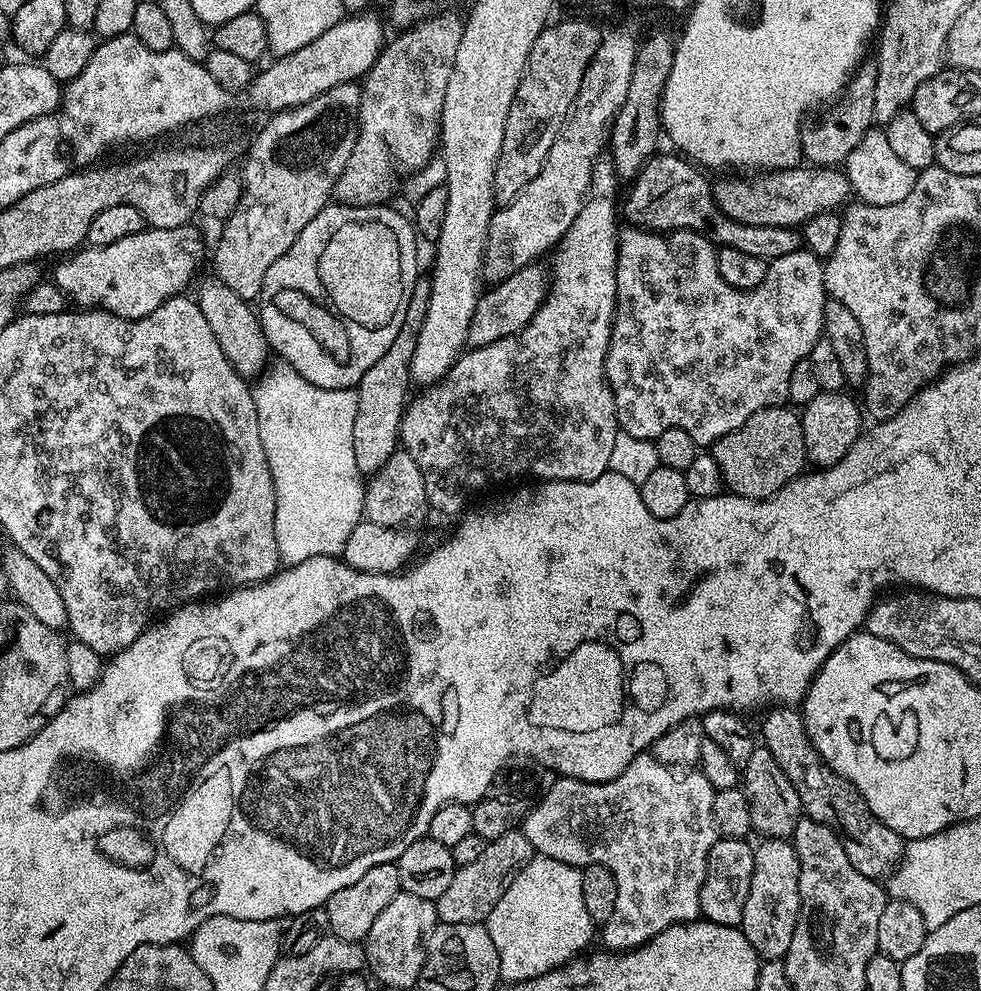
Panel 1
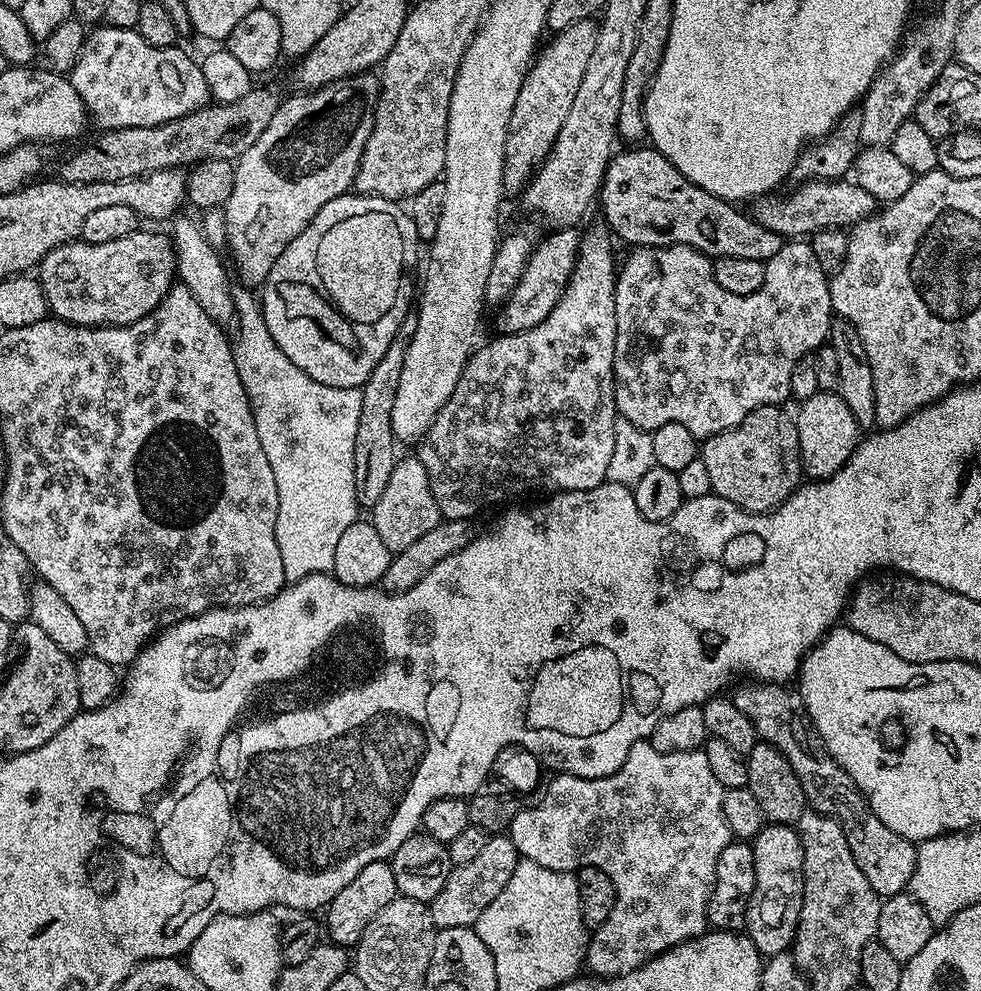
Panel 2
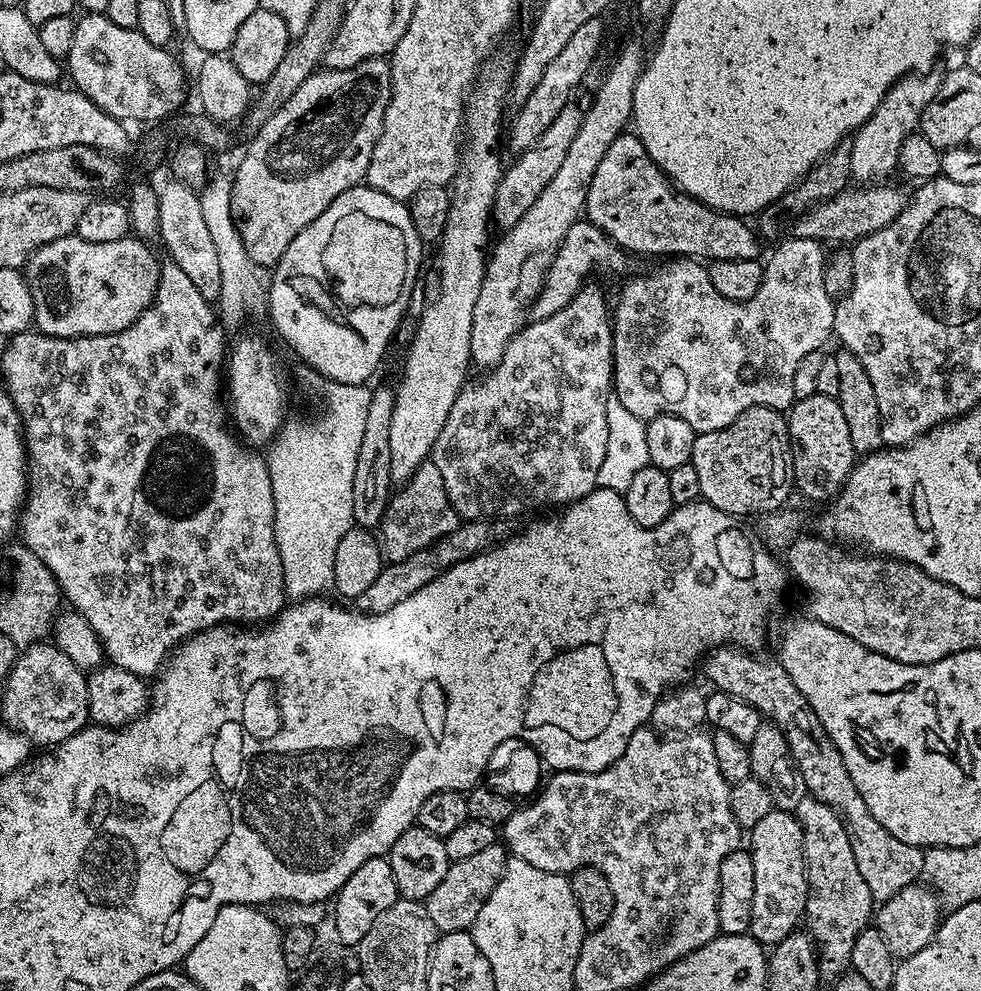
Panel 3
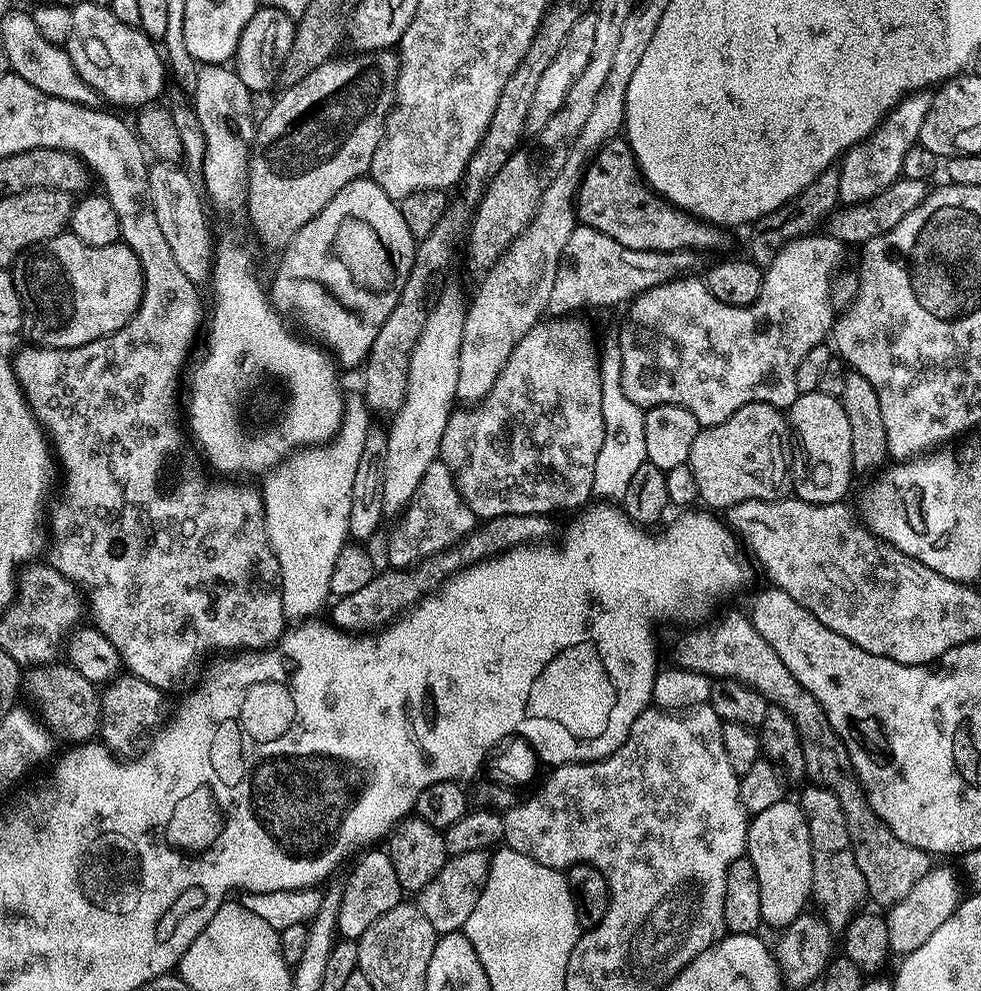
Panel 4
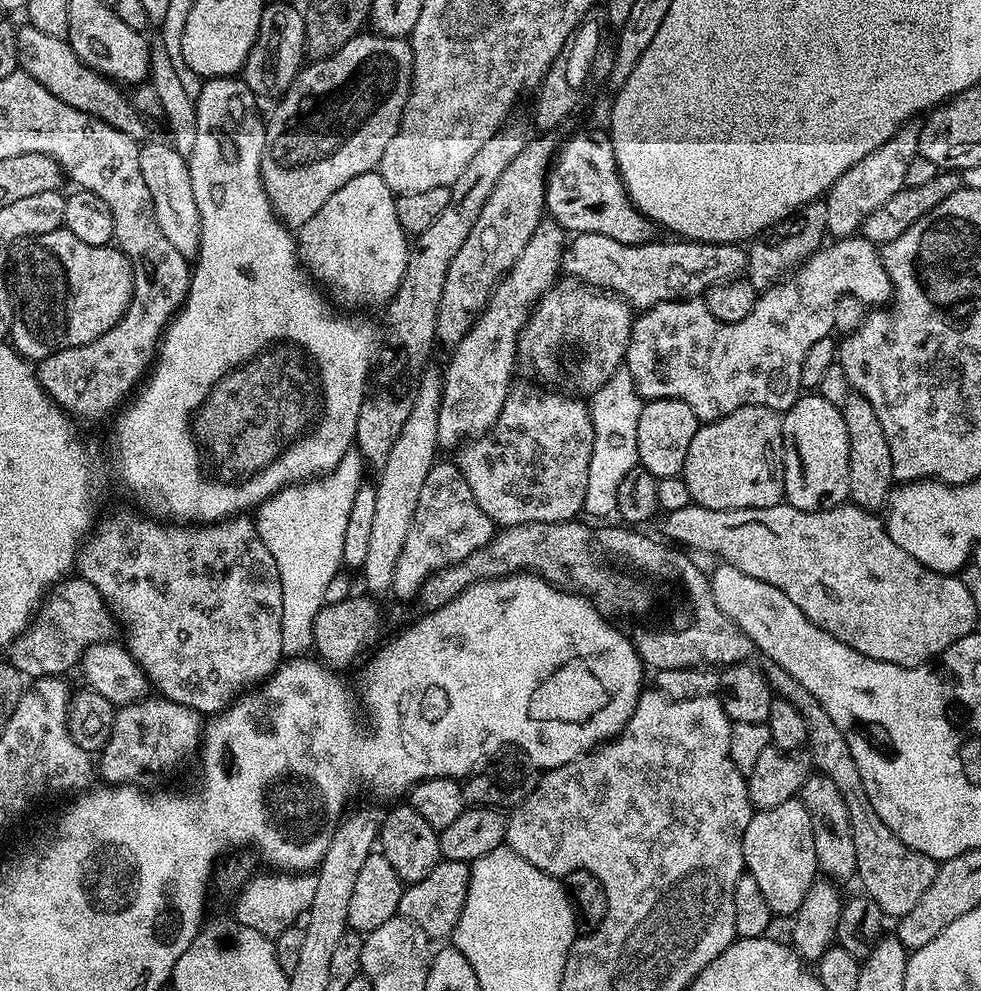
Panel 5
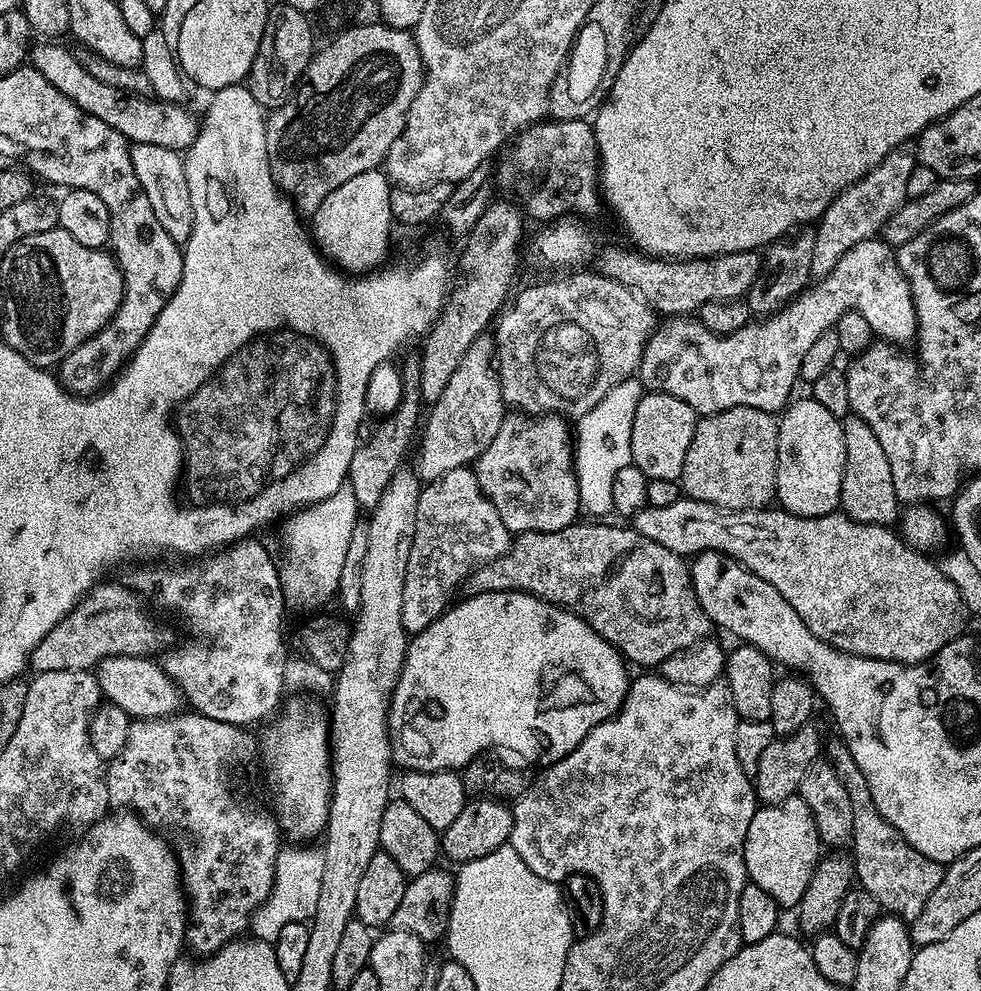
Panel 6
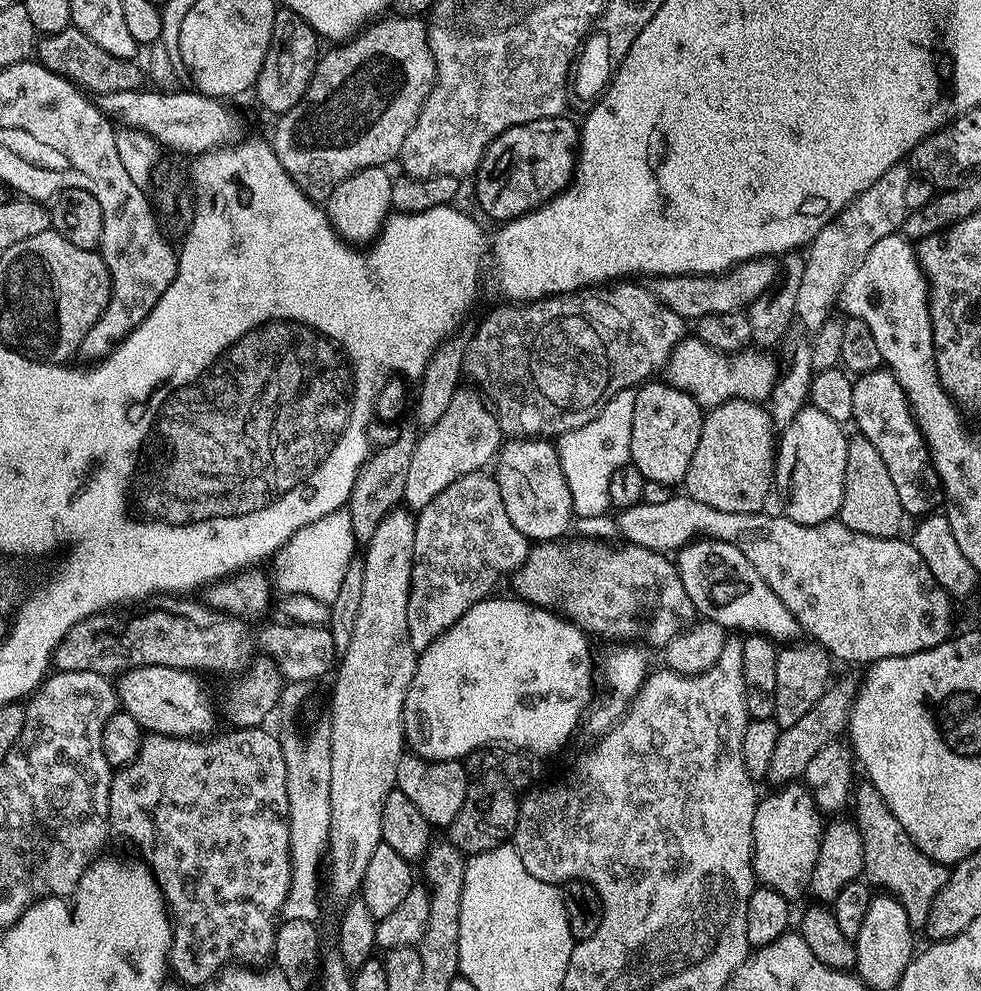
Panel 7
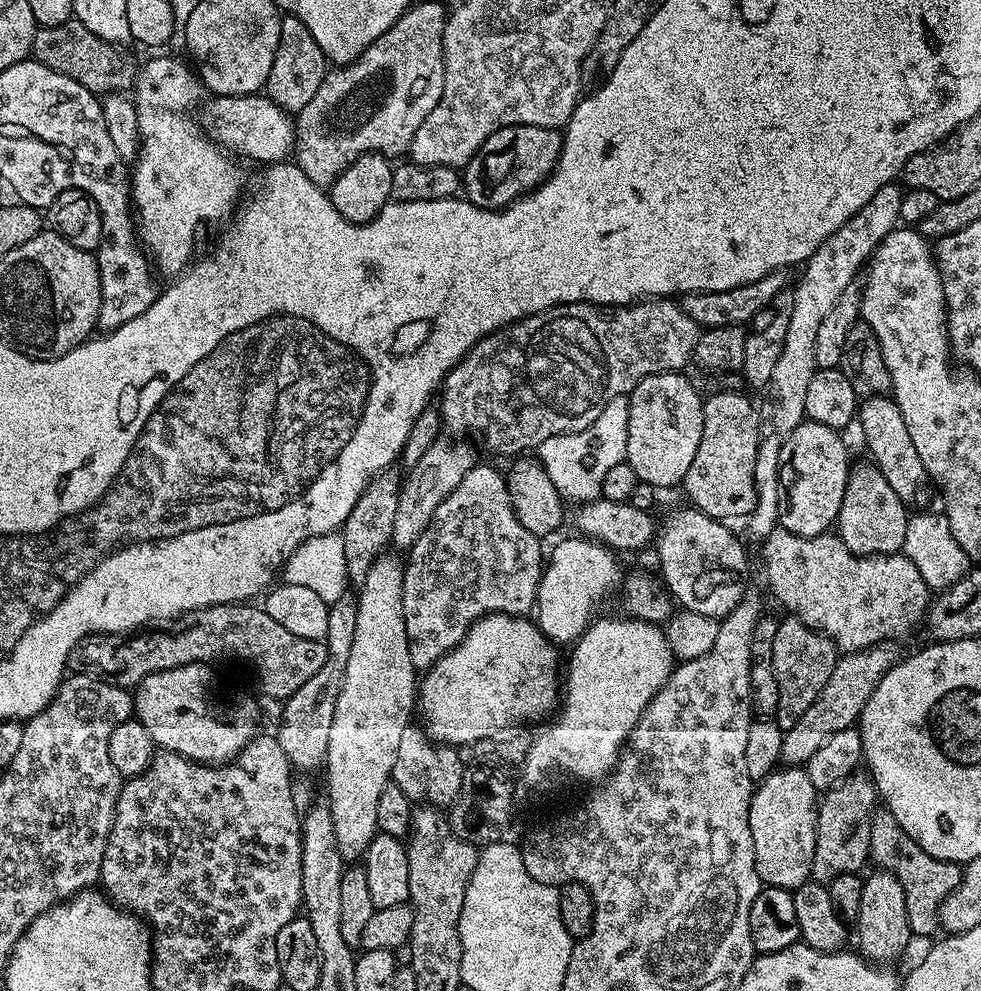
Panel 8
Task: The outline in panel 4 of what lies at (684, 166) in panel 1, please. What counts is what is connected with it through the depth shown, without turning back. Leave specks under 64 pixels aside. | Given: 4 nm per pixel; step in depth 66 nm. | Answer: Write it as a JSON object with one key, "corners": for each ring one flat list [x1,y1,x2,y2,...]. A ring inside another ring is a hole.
{"corners":[[623,138,609,140,591,160,588,161,584,175,580,178,580,188,576,191,574,201,577,221,585,228,593,228,610,238,614,242,622,242,622,246,630,246,630,250,654,250,655,252,679,252,687,250,703,254,703,252,716,252,728,244,729,233,718,224,708,224,675,208,662,196,656,195,649,188,640,169,636,167,636,160,628,149,628,141]]}

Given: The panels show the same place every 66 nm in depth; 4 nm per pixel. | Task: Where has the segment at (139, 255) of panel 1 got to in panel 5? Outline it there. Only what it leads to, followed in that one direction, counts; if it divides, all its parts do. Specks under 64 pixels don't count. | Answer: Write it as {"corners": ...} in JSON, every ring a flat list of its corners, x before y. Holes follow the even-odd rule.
{"corners":[[64,228,19,240,8,253,6,271,12,317,10,343,28,362,39,362,58,350,86,346,102,338,126,314,132,301,132,267,126,254,115,246,86,246]]}

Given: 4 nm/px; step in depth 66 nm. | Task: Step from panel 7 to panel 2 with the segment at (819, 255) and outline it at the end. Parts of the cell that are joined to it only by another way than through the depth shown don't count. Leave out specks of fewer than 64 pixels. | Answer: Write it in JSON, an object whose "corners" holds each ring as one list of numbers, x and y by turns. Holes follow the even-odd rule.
{"corners":[[936,12,921,24,913,23,905,31,895,56,881,68,876,81,864,95,858,111,862,114,861,145,888,146,894,130,902,126,915,113,918,102,930,90,932,83,953,59,952,43,956,37,958,20,948,12]]}

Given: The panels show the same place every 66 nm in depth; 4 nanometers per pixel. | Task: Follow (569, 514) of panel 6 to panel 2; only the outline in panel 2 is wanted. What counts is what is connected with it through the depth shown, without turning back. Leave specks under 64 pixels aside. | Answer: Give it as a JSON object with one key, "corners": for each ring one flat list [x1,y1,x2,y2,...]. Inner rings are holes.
{"corners":[[603,227,600,228,592,228,581,235,580,253,576,255,576,265,570,274,570,282,562,298,558,298,558,306,554,306,554,310,546,314,544,321,538,322,538,326,530,326,530,330,500,334,495,337,497,340,492,340,489,344,481,343,466,362,458,378,458,386,454,386,454,394,450,394,442,410,438,410,430,430,424,439,419,441,418,455,422,466,426,466,426,474,430,477,430,490,434,490,434,502,438,502,438,510,443,519,472,520,487,504,500,504,507,496,520,496,523,492,555,494,574,490,594,490,594,486,607,481,610,457,614,450,614,426,618,419,614,382,614,342,616,341,614,290,618,260,612,257,613,237]]}

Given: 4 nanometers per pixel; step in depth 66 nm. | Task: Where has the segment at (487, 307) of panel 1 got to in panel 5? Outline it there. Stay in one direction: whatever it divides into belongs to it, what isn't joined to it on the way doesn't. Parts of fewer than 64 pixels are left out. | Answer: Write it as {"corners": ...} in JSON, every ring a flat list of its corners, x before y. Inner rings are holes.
{"corners":[[575,233,567,241,562,261,565,277,580,280,628,301,633,309,652,308,671,300,703,297,710,286,743,277,748,271,748,250,743,243,707,244,668,238,665,244,614,242,606,234]]}

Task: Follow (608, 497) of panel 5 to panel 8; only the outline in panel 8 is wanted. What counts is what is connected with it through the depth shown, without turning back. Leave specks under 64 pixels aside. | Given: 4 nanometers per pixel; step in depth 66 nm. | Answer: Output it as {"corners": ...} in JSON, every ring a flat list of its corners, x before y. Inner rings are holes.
{"corners":[[627,396,610,398,606,406,586,426,586,430,578,430,574,434,562,434,554,438,546,438,538,449,538,459,543,464,546,474,558,489,561,497,573,505,589,504,592,500,601,499,602,481,613,466,625,463,626,429,630,426,630,406]]}

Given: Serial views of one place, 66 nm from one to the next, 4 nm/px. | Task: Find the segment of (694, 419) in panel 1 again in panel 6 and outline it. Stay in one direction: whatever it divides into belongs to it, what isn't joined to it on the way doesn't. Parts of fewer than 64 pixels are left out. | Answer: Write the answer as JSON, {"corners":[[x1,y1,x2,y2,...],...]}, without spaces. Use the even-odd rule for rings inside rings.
{"corners":[[883,239,858,242,849,252,842,254,842,258,838,258,838,266,834,266,830,274,819,277,785,308,750,322,728,336,719,336,699,318,691,315,667,317,646,342,638,379,649,392,674,394,674,398,682,398,682,402,689,404,701,417,713,416,716,412,738,406,750,406,776,414,787,408,793,399,792,387,800,380,802,354,806,354,806,350,810,350,810,345,818,339,818,334,829,331,835,325,836,318,844,312,862,314,862,318,870,322,873,333,893,346,911,345,915,341,916,307,910,286,898,266,892,245,884,243]]}

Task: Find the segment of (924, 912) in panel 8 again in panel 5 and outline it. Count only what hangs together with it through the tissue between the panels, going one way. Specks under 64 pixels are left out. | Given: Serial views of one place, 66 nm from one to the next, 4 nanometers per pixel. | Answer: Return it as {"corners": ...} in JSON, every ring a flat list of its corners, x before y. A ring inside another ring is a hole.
{"corners":[[769,663,766,668,768,685,781,700,788,700,802,714,808,731,807,751,810,753,810,764,819,775,830,778,842,790,842,798,846,798,846,810,850,814,850,834,854,834,854,854,856,855,856,876,863,891,884,911,885,917,899,918,910,914,914,905,926,890,930,890,930,882,934,882,937,861,926,854,906,846,878,818,878,810,870,806,870,798,866,798,866,786,862,786,862,774,858,774,858,762,854,762,854,754,850,754,850,746,846,746,846,738,842,738,842,730,834,726,830,714,818,702,802,682,798,682,786,670,777,664]]}

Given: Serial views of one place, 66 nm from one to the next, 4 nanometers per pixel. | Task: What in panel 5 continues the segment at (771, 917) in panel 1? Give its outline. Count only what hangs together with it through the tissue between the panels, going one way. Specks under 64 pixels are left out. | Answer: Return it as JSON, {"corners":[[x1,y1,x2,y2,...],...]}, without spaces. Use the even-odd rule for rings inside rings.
{"corners":[[798,798,782,802,773,808,762,808,753,811,750,822,746,826,746,834,742,838,742,850,744,851,744,866,747,875,758,882,763,896,766,898,766,906,777,917,791,917,802,906,802,898,812,889,812,884,818,878,816,855,814,854,814,826,806,806]]}

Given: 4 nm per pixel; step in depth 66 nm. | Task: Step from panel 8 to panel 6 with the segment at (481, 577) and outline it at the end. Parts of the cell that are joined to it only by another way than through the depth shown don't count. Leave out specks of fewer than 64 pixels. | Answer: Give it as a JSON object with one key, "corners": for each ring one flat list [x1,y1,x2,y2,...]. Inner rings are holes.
{"corners":[[471,467,450,470,450,474,442,474,442,478,427,481,420,489,418,518,414,526,414,546,410,546,410,562,406,562,406,586,402,586,402,626,409,634,426,630,426,626,433,624,442,613,448,611,450,605,453,603,454,597,452,595,455,594,456,587,459,584,461,587,467,581,472,569,479,568,482,564,489,564,494,558,506,554,506,550,512,545,513,539,513,533,509,532,506,522,502,522,501,516,498,515,498,510,494,510,494,502,490,502,490,498,486,498,486,494,482,490,482,486,478,486,478,478]]}

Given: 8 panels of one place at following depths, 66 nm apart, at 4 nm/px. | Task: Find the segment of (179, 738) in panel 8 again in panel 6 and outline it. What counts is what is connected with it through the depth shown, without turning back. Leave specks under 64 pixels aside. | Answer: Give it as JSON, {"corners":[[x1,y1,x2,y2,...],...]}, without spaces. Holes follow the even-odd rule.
{"corners":[[111,656,96,665,94,675,101,697,109,704,122,706,129,718,162,718,174,716,181,711,181,694,176,689,175,682,155,659,146,656]]}

